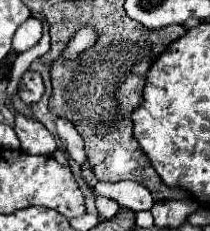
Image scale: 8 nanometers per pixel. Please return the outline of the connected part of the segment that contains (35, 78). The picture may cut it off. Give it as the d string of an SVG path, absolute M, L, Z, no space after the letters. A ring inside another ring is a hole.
M26 71L20 79L20 85L18 85L18 97L32 105L36 101L40 101L40 97L44 95L44 81L42 81L42 75L36 73L36 71Z

